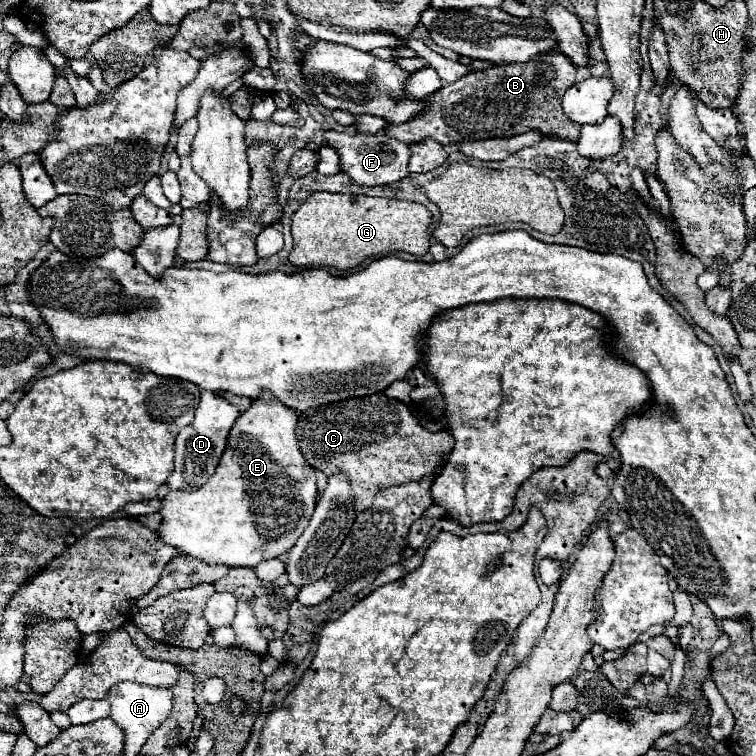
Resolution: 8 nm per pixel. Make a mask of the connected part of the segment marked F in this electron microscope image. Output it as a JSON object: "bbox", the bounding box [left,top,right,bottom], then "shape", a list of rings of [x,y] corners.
{"bbox":[325,131,409,185],"shape":[[[325,131],[325,145],[333,147],[339,155],[341,171],[351,177],[355,185],[385,185],[399,181],[409,175],[407,161],[409,161],[409,145],[399,143],[393,137],[387,135],[353,135],[353,133],[339,133],[339,131]]]}

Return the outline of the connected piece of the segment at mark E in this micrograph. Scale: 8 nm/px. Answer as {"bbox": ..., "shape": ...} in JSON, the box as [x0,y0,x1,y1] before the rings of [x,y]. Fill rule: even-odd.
{"bbox":[157,391,317,567],"shape":[[[263,391],[263,395],[259,399],[253,399],[253,403],[249,405],[249,409],[245,413],[239,415],[239,419],[235,421],[233,429],[229,431],[229,443],[225,447],[225,453],[217,465],[217,471],[207,479],[205,485],[197,487],[197,489],[191,489],[191,491],[169,491],[163,499],[161,499],[161,525],[157,529],[157,535],[171,547],[177,549],[177,553],[181,555],[187,555],[187,557],[193,557],[193,559],[199,559],[199,561],[205,561],[209,565],[217,565],[217,563],[223,563],[223,565],[229,565],[229,567],[257,567],[261,561],[265,559],[273,559],[273,557],[279,557],[283,553],[287,553],[295,541],[301,537],[301,533],[305,531],[313,511],[315,511],[315,501],[317,501],[317,487],[315,487],[315,471],[307,465],[307,461],[303,459],[301,451],[299,451],[299,445],[297,445],[297,437],[295,437],[295,423],[297,423],[297,413],[291,409],[291,407],[283,407],[281,401],[277,401],[277,397],[273,397],[271,393]]]}

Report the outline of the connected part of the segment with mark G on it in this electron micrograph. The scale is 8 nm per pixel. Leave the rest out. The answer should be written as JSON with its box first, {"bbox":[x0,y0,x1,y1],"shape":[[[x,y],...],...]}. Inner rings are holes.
{"bbox":[289,193,431,269],"shape":[[[313,193],[293,213],[293,249],[289,261],[295,267],[333,267],[355,269],[367,259],[387,255],[393,251],[405,251],[415,257],[423,257],[429,251],[427,227],[431,213],[413,201],[369,197],[369,195],[345,195],[345,193]]]}

